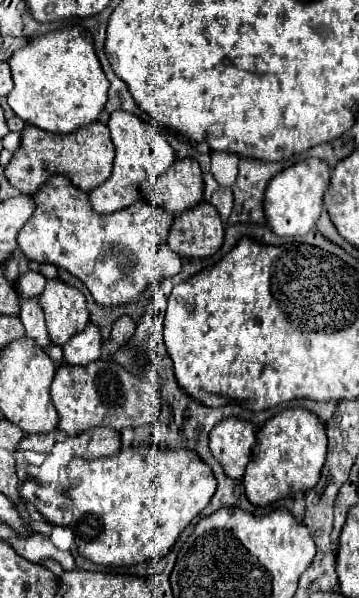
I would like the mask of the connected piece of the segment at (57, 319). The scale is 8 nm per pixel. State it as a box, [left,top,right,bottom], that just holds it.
[40,279,90,345]

